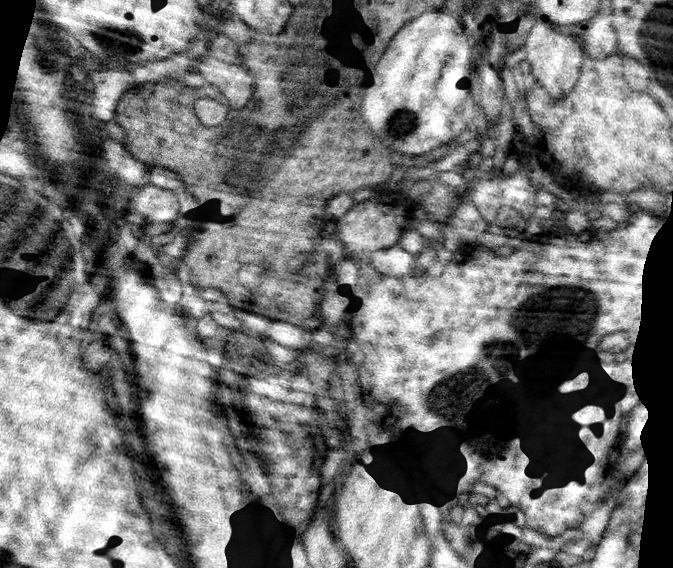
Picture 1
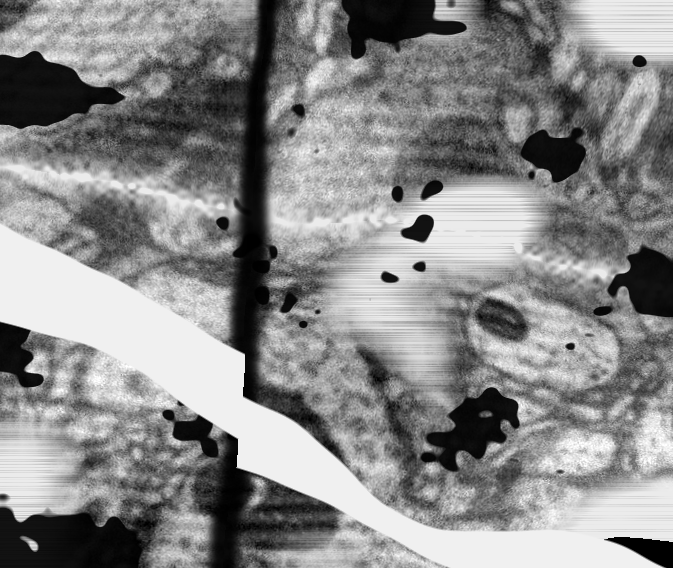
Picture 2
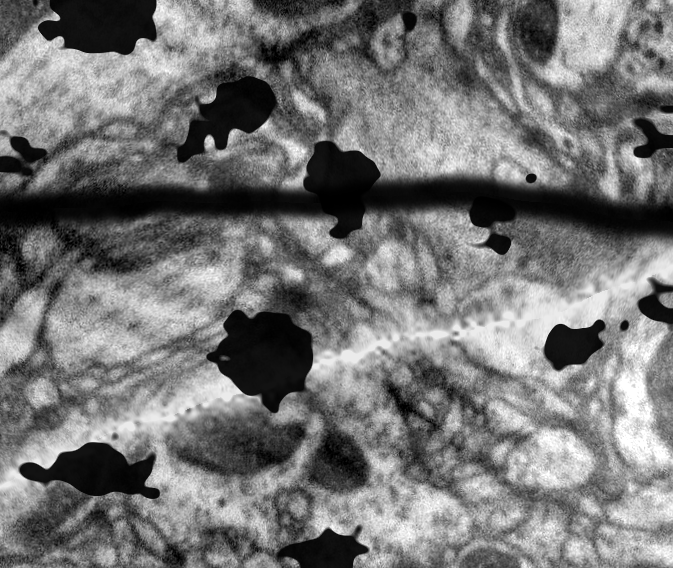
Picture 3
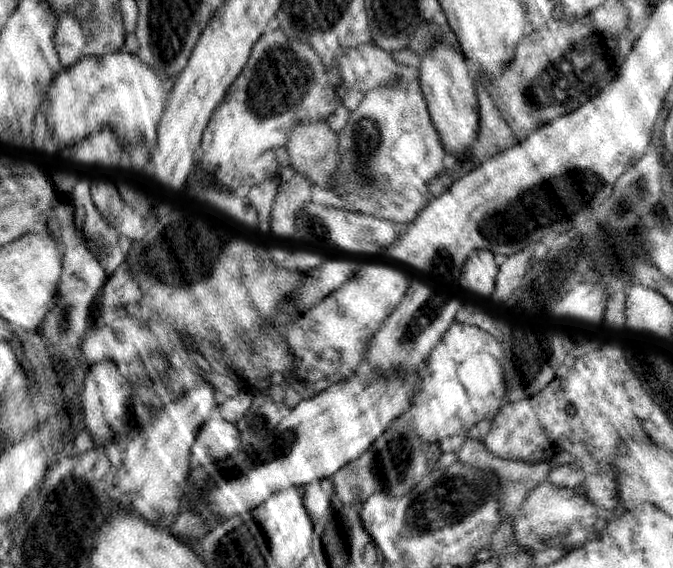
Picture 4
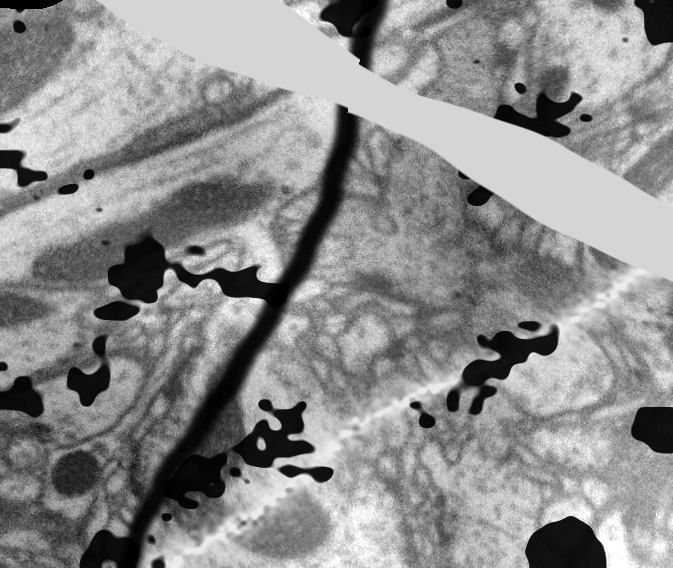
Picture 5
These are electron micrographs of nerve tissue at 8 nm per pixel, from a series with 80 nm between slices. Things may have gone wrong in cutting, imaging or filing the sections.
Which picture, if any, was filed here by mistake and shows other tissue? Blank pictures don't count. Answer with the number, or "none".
4

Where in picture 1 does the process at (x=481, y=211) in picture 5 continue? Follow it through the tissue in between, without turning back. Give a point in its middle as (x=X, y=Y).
(x=236, y=84)

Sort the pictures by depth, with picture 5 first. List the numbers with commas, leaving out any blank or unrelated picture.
5, 1, 2, 3

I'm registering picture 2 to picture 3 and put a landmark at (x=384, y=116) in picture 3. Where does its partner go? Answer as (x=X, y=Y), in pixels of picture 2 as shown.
(x=377, y=54)

